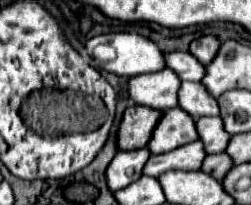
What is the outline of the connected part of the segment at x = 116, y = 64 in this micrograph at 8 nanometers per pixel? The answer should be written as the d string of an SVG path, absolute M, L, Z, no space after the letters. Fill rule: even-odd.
M119 32L119 34L95 36L85 44L87 52L93 52L97 44L111 44L117 50L117 58L113 62L101 64L99 70L105 70L117 76L139 76L139 74L157 72L165 68L163 52L157 48L157 44L153 44L151 40L139 34ZM149 56L151 56L151 62L145 62L149 60Z

